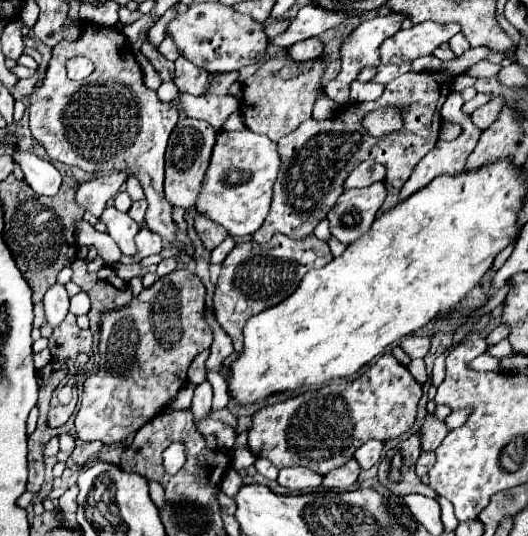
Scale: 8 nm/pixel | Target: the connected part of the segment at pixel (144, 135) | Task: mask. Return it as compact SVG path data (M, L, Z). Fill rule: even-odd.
M87 25L79 41L63 41L53 47L45 77L29 97L31 133L45 147L51 161L75 165L87 173L131 171L133 177L139 179L149 203L145 213L147 227L169 241L179 255L187 255L185 245L177 241L173 207L163 193L163 157L167 139L177 125L179 109L173 103L161 103L157 93L143 83L141 67L127 48L119 50L115 45L107 45L105 49L105 29L108 28L113 27ZM71 57L93 61L93 73L83 81L71 81L65 71L65 63Z

